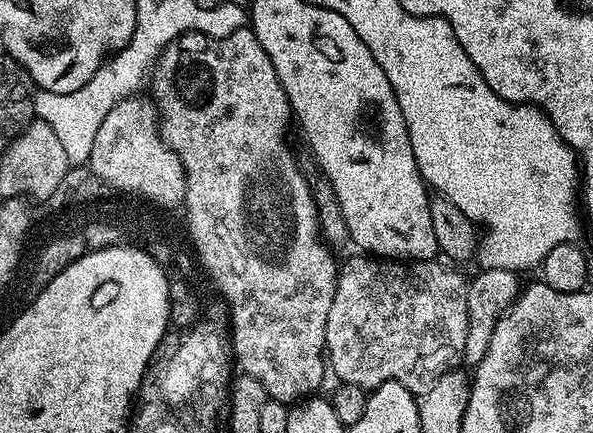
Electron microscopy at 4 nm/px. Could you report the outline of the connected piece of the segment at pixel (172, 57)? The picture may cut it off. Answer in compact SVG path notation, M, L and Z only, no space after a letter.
M243 28L243 30L234 30L231 34L226 34L223 38L213 38L210 32L191 32L182 34L175 42L170 42L162 50L162 55L155 62L153 71L148 79L148 90L150 86L149 97L152 99L153 105L156 107L157 117L160 119L160 129L162 131L162 139L170 145L170 149L176 152L176 156L182 161L182 167L186 170L186 201L184 203L184 211L186 210L186 222L190 225L188 231L189 241L192 243L193 253L196 255L197 261L200 263L201 269L214 281L213 289L217 291L220 297L229 306L230 333L233 337L233 361L236 363L237 369L243 374L252 376L256 380L260 380L262 387L266 389L267 395L275 402L285 402L287 404L297 403L299 400L305 399L307 396L313 395L315 392L322 390L322 377L328 368L327 359L324 357L326 352L326 329L328 328L328 311L332 309L332 300L336 292L336 284L338 283L338 271L340 269L339 259L334 259L334 254L329 245L324 241L320 233L320 223L318 220L318 205L314 202L314 190L308 179L302 175L302 170L298 167L298 158L294 155L294 150L290 147L290 142L286 139L286 133L290 130L290 122L292 126L292 111L290 101L284 92L284 88L280 84L280 76L276 76L276 68L272 68L272 60L268 56L268 52L264 52L264 48L260 44L260 40L256 38L253 30Z

